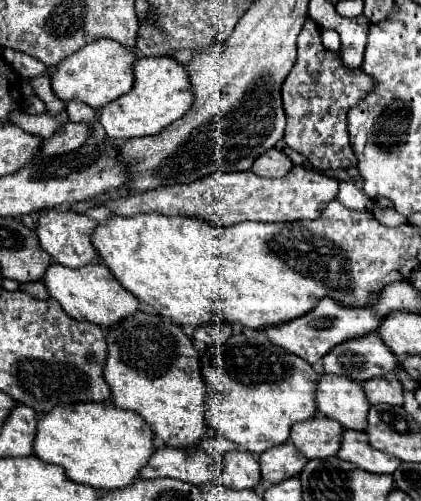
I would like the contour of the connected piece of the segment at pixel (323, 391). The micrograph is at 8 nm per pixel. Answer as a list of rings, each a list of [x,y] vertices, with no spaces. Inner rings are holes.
[[[322,374],[316,390],[316,402],[318,412],[340,422],[346,430],[364,432],[368,428],[366,414],[370,410],[370,402],[366,400],[362,384],[334,374]]]

